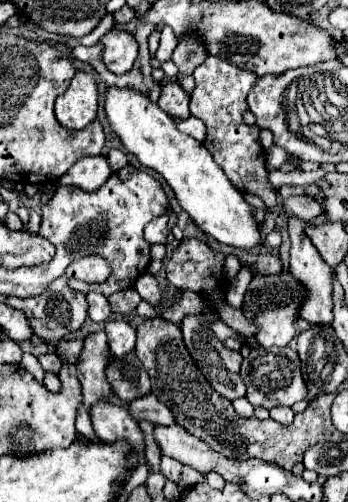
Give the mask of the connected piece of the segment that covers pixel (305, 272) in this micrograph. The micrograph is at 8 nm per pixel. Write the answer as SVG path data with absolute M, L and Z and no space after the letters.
M288 219L288 231L290 231L290 239L292 239L290 271L298 279L302 279L300 283L304 283L306 291L308 291L308 299L304 301L300 315L310 325L332 325L332 267L328 267L328 263L324 263L320 259L316 247L312 247L310 239L304 235L306 225L308 223L300 223L298 219Z

